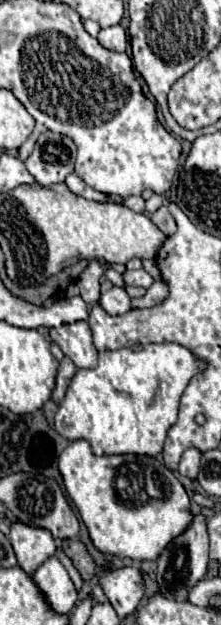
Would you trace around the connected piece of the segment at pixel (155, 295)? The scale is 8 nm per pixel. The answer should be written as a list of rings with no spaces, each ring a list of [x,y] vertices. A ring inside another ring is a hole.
[[[155,281],[149,289],[147,289],[147,295],[141,297],[141,299],[133,299],[133,307],[153,307],[157,303],[161,303],[163,299],[167,297],[167,285],[163,281]]]

